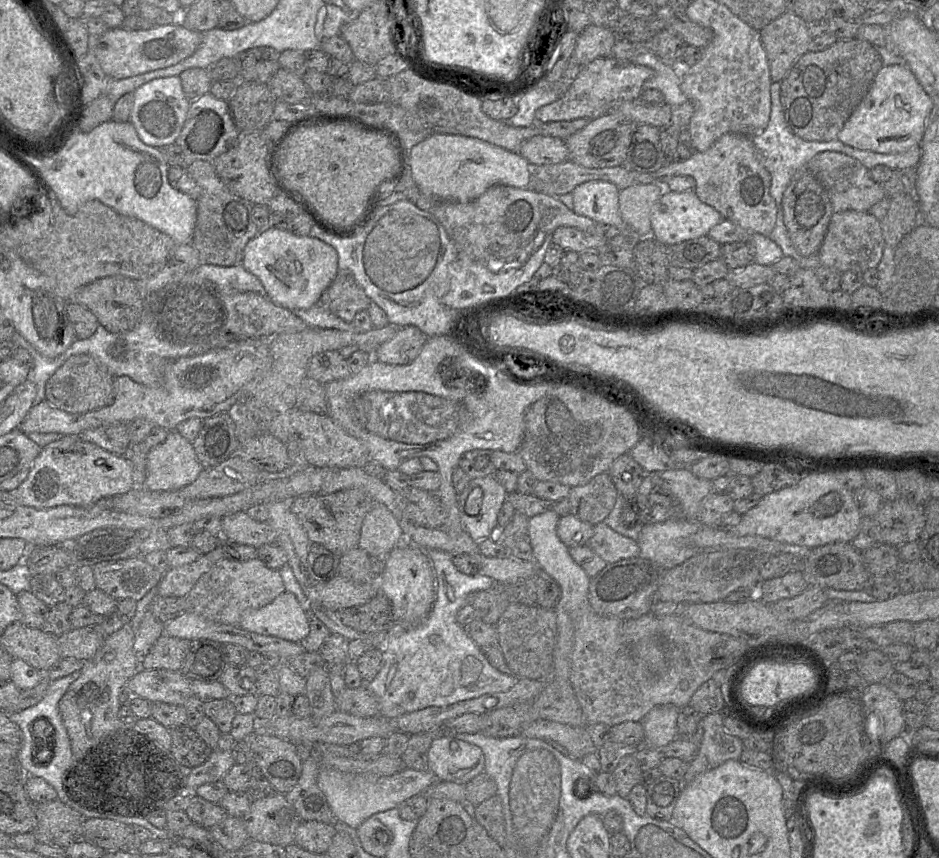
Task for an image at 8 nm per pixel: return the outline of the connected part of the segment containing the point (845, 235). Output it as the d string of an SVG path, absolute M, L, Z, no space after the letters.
M847 210L832 214L818 255L823 266L831 267L841 273L845 271L863 273L878 266L883 256L884 247L885 242L880 221L869 211Z

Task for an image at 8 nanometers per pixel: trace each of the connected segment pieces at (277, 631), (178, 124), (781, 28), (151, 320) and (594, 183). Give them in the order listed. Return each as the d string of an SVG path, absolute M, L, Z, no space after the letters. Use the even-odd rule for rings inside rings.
M288 591L263 607L244 611L239 627L294 643L300 643L310 631L308 612Z
M180 77L153 79L138 87L133 95L134 102L129 121L136 129L141 141L153 147L163 147L174 143L186 120L191 102L183 92Z
M786 11L760 31L772 82L781 82L801 56L810 51L813 40L808 23Z
M146 303L140 320L133 329L123 333L111 333L102 325L99 325L90 338L76 339L62 354L54 358L43 356L17 331L14 332L11 340L16 347L26 349L33 358L33 365L29 371L29 380L36 386L36 397L33 405L45 400L45 385L48 379L68 358L74 355L85 354L93 357L114 378L128 376L137 383L154 387L160 384L164 367L169 360L205 352L205 349L176 344L161 336L156 327L154 315L148 311Z
M591 180L576 186L573 191L573 211L581 216L588 217L599 225L611 227L620 234L627 234L636 243L644 238L638 237L635 232L624 222L619 211L619 192L616 185L603 180Z

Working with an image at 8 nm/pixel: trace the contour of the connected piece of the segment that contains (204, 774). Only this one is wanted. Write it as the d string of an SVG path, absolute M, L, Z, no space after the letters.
M212 750L203 764L187 771L187 792L193 792L204 784L223 781L234 764L236 763L233 750Z

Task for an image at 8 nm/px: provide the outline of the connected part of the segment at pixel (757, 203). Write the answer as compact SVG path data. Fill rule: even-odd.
M724 134L707 150L693 151L687 160L668 163L652 175L653 182L660 184L672 176L692 176L698 198L716 209L723 220L731 221L750 234L769 236L776 224L777 206L770 195L771 177L750 136Z

